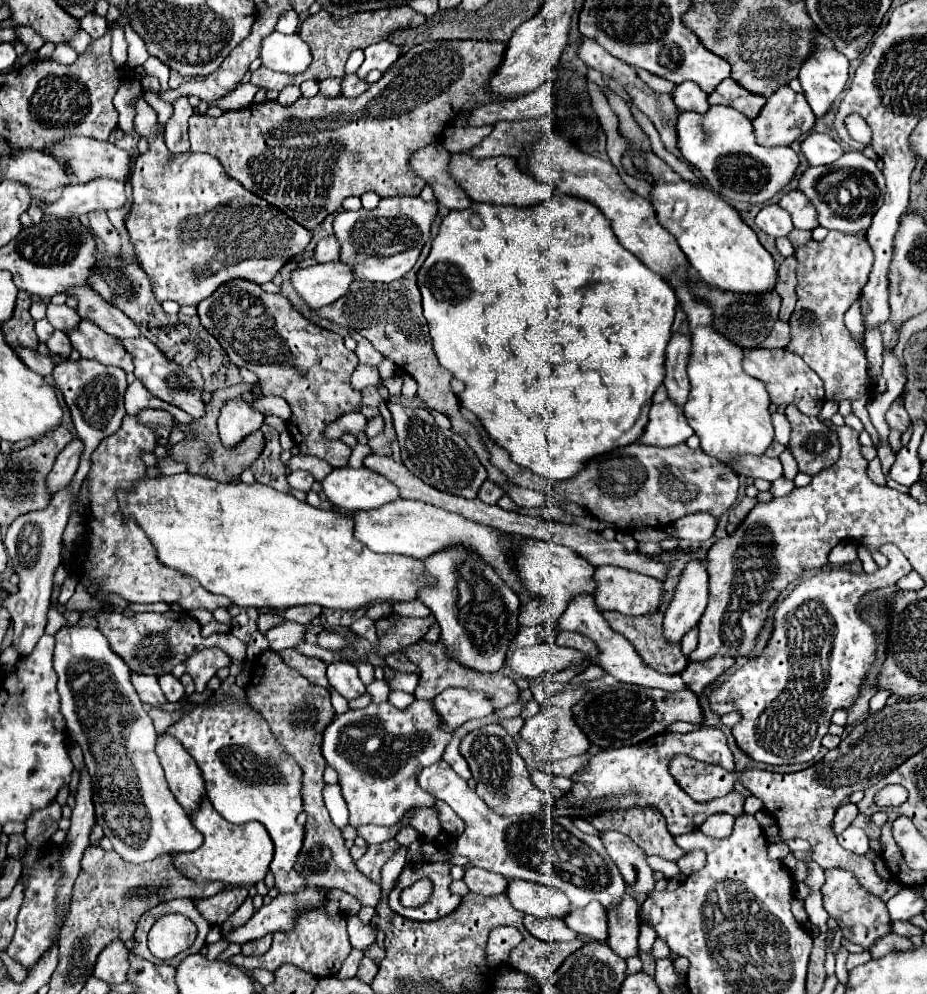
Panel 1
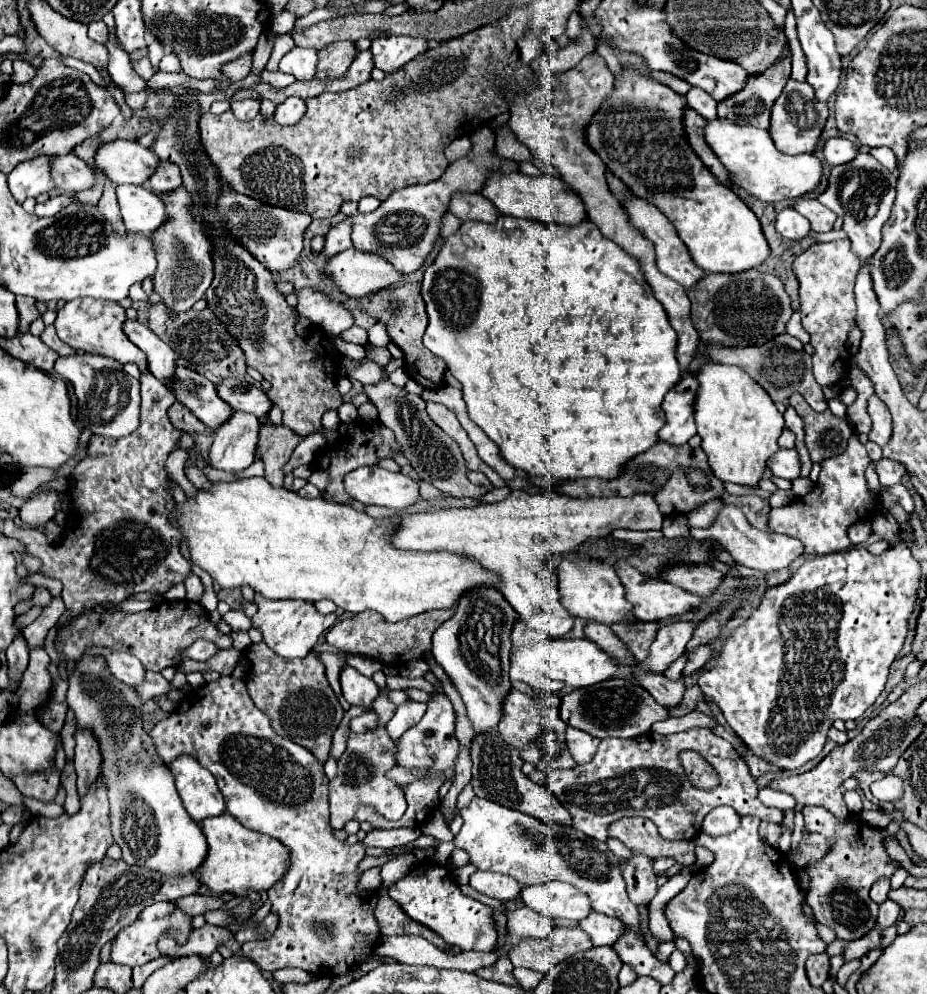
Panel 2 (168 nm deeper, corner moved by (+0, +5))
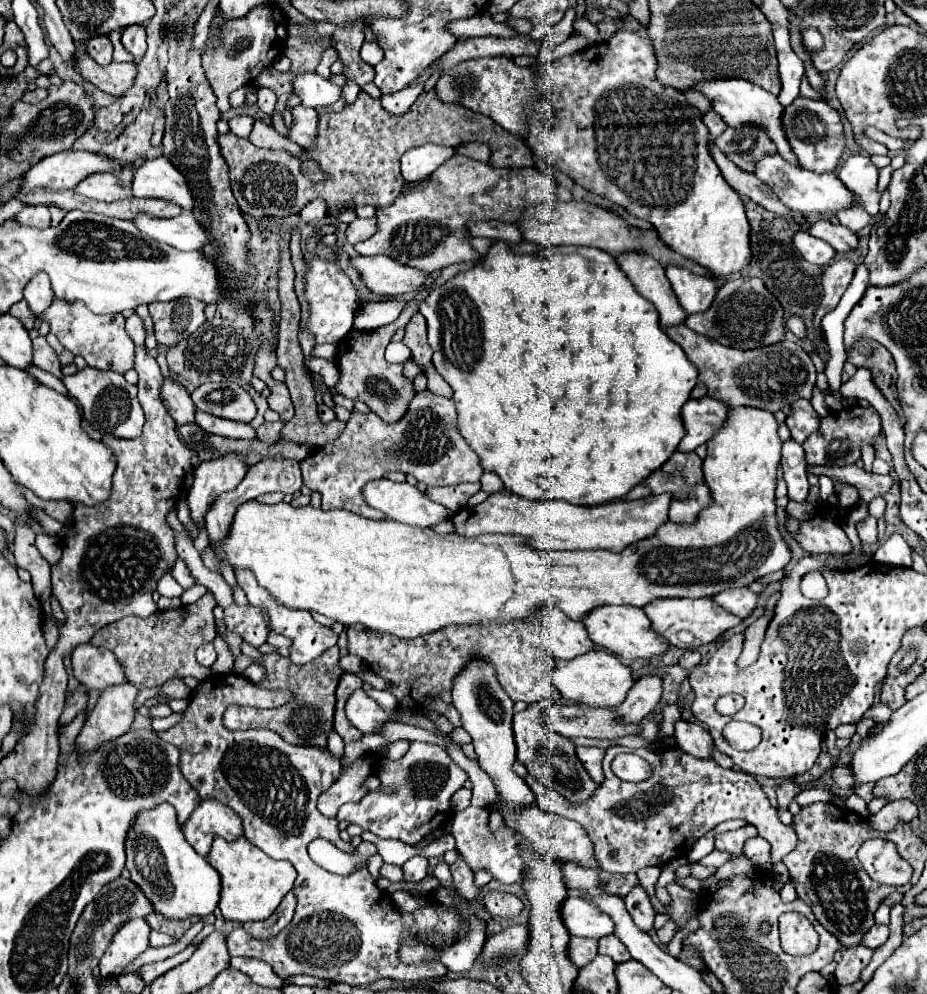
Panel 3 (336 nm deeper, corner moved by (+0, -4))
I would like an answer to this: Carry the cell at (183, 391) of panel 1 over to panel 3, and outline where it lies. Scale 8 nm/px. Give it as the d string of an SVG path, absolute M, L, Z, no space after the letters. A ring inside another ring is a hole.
M196 411L196 425L208 433L220 435L220 437L234 437L234 439L254 439L256 437L256 431L246 423L218 419L218 417L206 415L202 411Z

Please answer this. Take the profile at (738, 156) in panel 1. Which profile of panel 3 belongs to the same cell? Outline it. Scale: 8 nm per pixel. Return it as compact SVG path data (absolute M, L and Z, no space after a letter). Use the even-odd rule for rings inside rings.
M778 153L762 157L756 163L756 177L762 179L764 183L768 183L774 189L774 193L778 195L778 199L782 203L786 203L786 207L790 207L792 211L800 211L800 213L838 213L838 211L846 211L846 209L854 207L854 195L844 187L844 183L834 173L818 175L814 171L794 167L794 165L786 163Z

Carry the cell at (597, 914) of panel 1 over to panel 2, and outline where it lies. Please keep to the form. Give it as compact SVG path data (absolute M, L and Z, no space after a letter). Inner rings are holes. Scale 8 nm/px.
M590 912L590 918L584 918L582 922L578 922L578 926L582 926L582 930L586 930L586 934L592 938L594 946L606 946L606 944L612 946L624 930L622 922L618 922L616 918L610 918L606 914L598 914L598 912Z

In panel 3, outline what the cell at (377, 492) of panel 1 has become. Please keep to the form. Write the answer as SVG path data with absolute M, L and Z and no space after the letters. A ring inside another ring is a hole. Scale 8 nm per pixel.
M390 479L370 481L364 487L364 499L370 507L386 513L388 519L416 527L432 527L452 515L418 487L410 483L394 483Z

